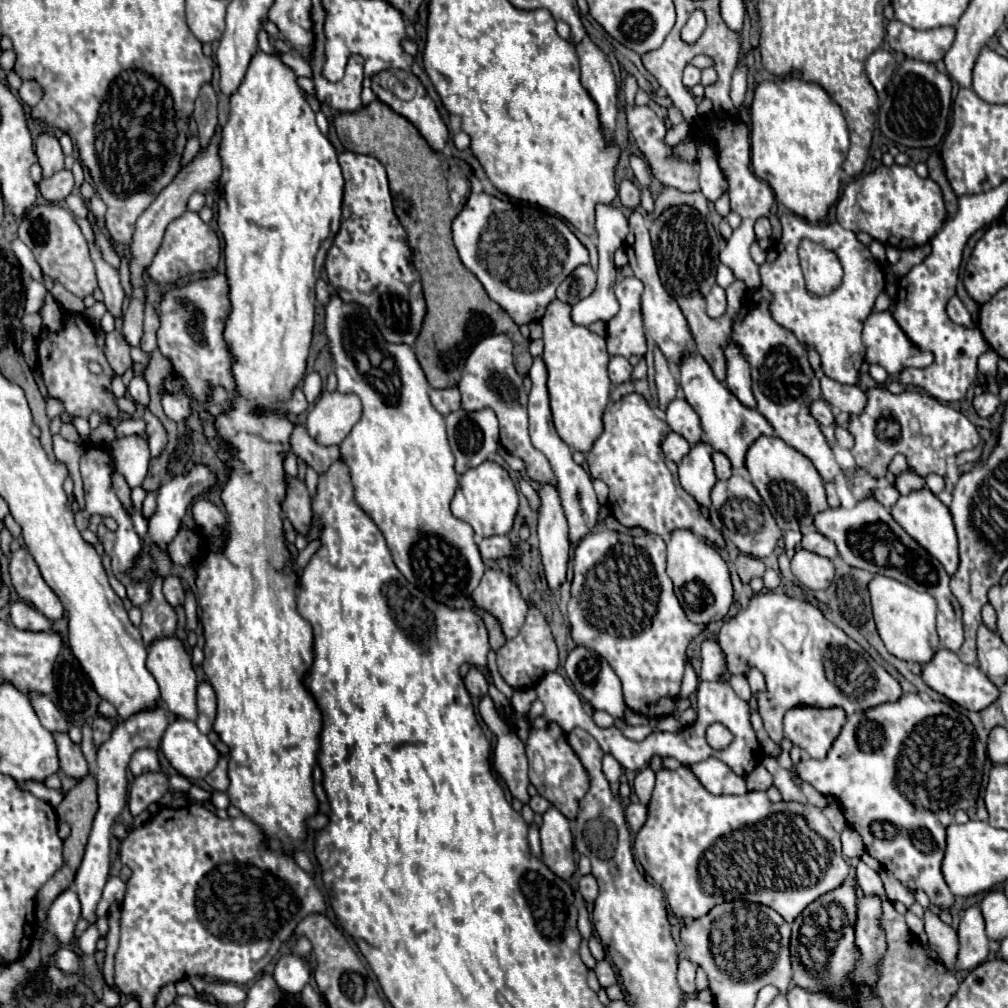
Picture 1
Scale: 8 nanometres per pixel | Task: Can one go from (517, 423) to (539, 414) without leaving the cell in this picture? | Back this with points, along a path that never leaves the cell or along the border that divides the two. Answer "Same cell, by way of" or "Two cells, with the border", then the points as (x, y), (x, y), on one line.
Two cells, with the border (527, 394), (529, 435), (532, 444), (540, 452), (543, 452), (544, 456), (548, 459), (554, 471), (555, 485)

